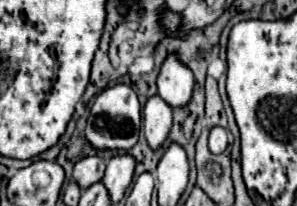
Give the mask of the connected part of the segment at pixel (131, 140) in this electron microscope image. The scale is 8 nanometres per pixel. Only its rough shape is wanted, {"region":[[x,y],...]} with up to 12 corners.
{"region":[[132,87],[104,89],[84,133],[96,151],[138,143],[140,103]]}

